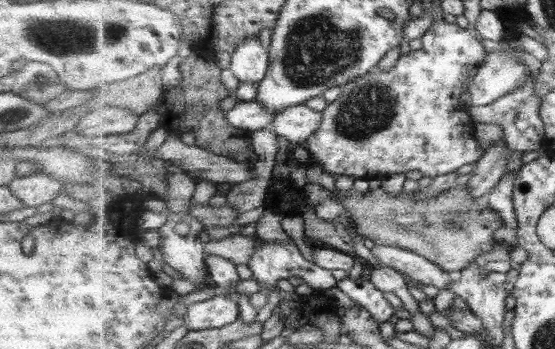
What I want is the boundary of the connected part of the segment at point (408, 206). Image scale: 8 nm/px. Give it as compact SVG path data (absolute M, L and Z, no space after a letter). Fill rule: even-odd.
M454 186L454 188L434 197L413 198L404 192L394 196L386 193L384 189L372 188L364 193L353 191L347 195L335 195L343 203L349 213L349 219L355 225L358 235L372 240L378 245L400 247L423 255L426 259L439 265L444 271L457 272L465 270L475 261L480 260L480 255L496 247L495 231L503 227L503 217L498 211L488 206L480 206L468 186Z

